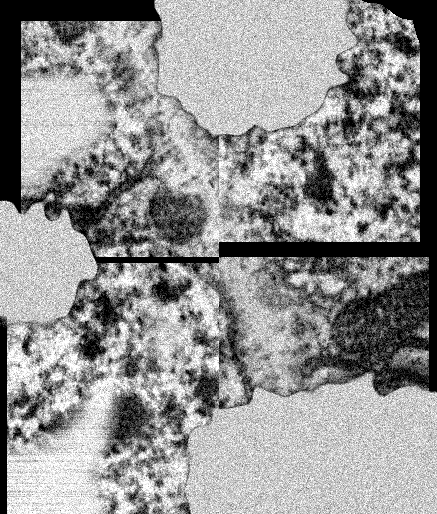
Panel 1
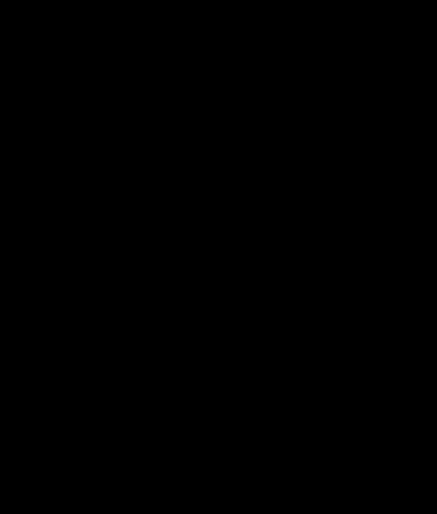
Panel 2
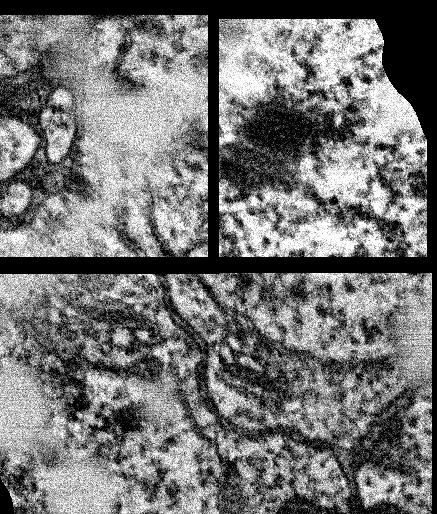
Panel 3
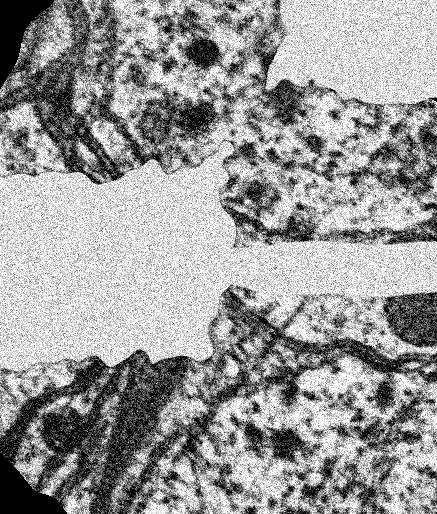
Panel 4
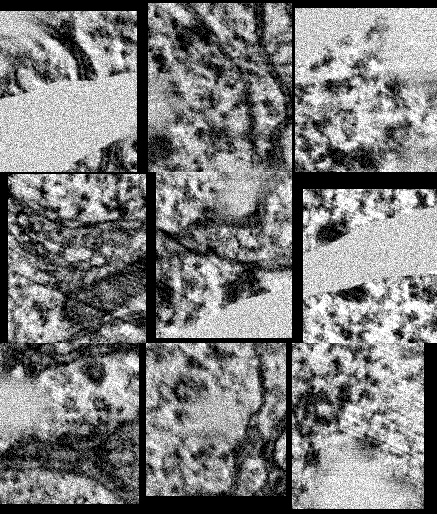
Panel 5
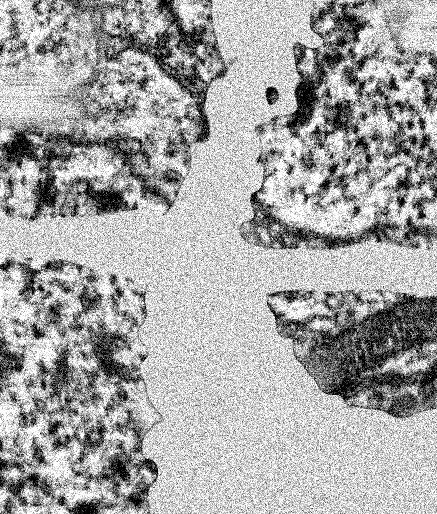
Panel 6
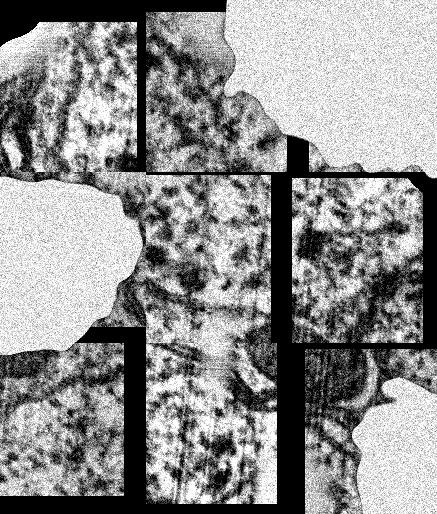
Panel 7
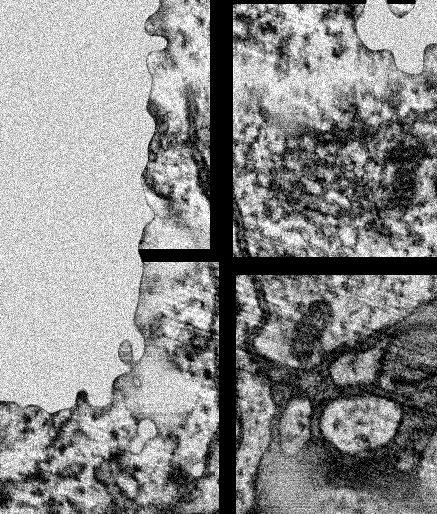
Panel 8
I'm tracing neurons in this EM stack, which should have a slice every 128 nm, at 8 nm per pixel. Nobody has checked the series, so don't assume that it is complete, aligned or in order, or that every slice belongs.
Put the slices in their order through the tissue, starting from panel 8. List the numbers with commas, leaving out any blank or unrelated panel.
8, 3, 5, 6, 1, 4, 7

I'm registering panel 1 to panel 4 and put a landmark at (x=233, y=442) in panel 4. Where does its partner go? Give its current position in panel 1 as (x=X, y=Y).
(x=354, y=219)

